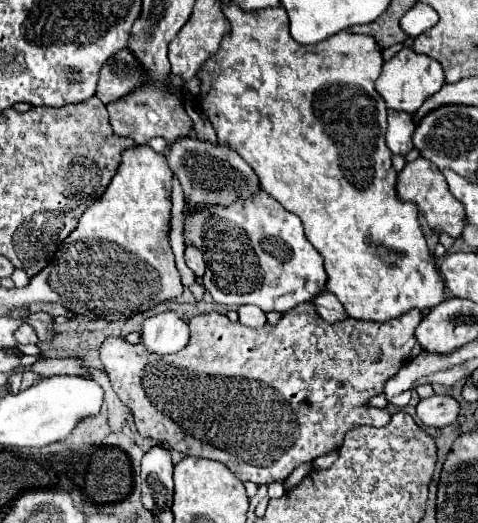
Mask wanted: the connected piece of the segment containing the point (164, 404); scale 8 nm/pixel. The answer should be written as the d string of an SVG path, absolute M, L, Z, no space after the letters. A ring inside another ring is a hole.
M302 303L298 305L298 309L292 309L288 313L282 315L282 319L276 325L262 325L258 329L246 327L240 321L232 323L226 315L218 313L218 311L210 311L210 313L202 313L190 319L190 343L174 353L174 355L156 355L150 353L144 345L132 345L122 341L120 337L108 337L104 339L104 343L98 347L100 351L100 361L112 381L114 391L118 393L120 401L124 401L136 421L136 429L142 437L150 437L158 443L168 443L172 449L184 453L184 455L194 455L194 457L206 457L206 459L216 459L220 463L224 463L226 467L230 467L236 477L240 481L254 481L254 483L272 483L272 481L284 481L294 467L298 467L300 463L306 461L314 461L316 457L328 453L334 447L342 445L344 435L358 427L358 425L386 425L390 421L390 413L384 409L374 409L374 407L366 407L366 401L374 395L380 395L384 391L384 385L390 377L394 377L398 373L398 369L406 363L410 363L414 357L418 357L418 353L422 351L422 347L418 345L416 337L414 337L414 329L420 325L422 321L422 311L420 309L410 309L408 313L400 315L398 319L392 321L358 321L358 319L348 319L348 321L340 321L340 323L326 323L322 321L322 317L318 317L318 311L314 309L314 303Z

